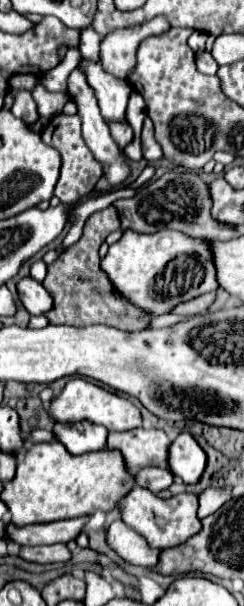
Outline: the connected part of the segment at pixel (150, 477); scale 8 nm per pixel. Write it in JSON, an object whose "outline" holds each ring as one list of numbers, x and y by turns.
{"outline":[[141,468,135,474,135,482,147,490,151,490,153,494,165,490,171,486,173,482,173,474,167,468]]}

